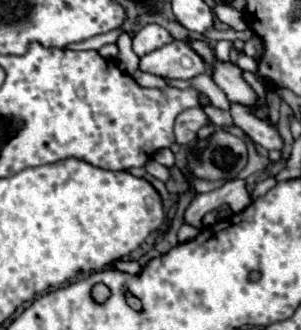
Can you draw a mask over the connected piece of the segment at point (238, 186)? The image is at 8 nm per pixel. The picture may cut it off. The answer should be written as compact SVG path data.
M236 178L236 180L230 180L226 182L224 186L212 190L212 192L206 192L206 194L196 194L194 200L190 202L188 210L186 210L186 216L184 216L184 222L186 224L192 224L196 228L202 228L202 216L214 208L220 208L220 206L228 206L234 214L242 212L248 204L250 204L250 194L246 190L246 180L242 178Z

